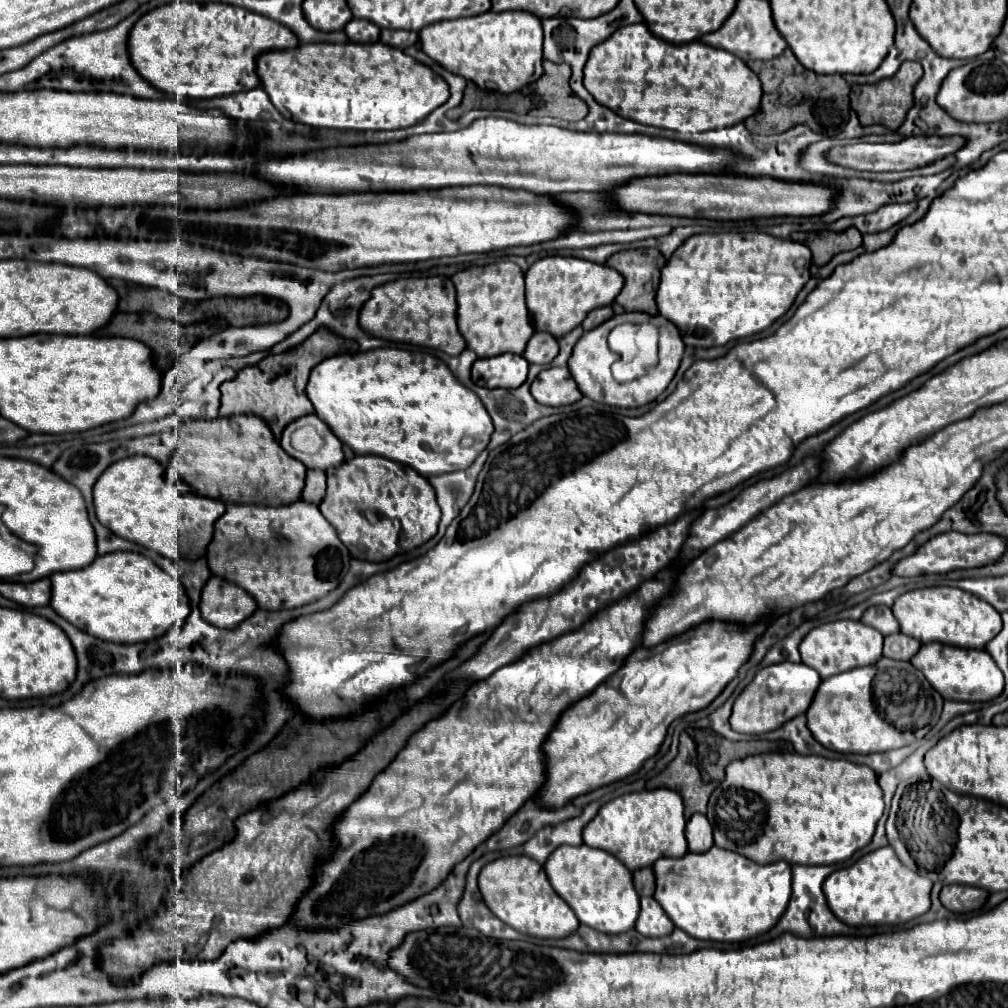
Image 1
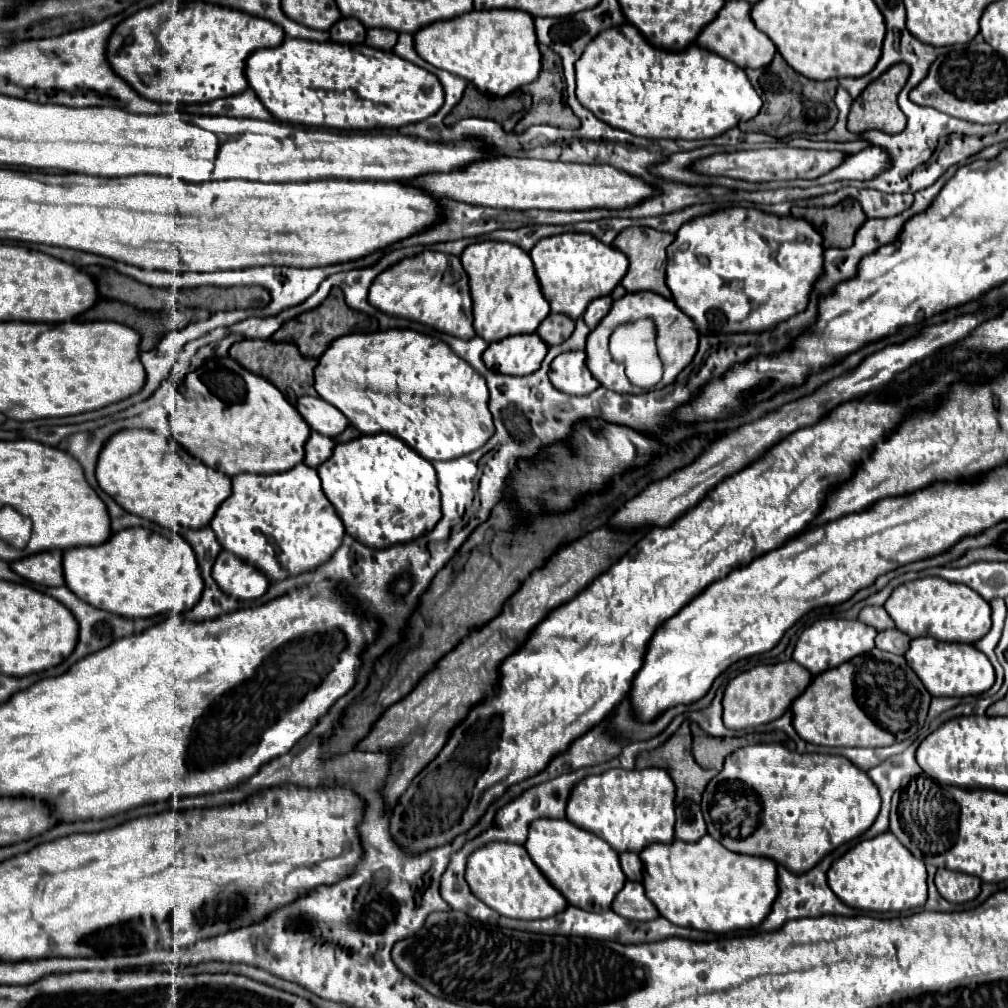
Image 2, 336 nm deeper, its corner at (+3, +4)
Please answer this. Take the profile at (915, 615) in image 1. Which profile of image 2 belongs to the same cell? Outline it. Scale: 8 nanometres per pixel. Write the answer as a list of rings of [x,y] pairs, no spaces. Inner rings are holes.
[[[920,578],[900,584],[884,604],[896,628],[910,638],[932,636],[946,642],[970,642],[974,644],[990,630],[990,604],[980,598],[972,588],[964,584],[952,584],[944,578]]]

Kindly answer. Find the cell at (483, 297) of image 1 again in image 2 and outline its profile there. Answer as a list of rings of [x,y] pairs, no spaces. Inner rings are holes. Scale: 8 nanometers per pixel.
[[[476,242],[470,244],[460,262],[470,278],[474,330],[488,344],[514,334],[532,334],[548,316],[550,306],[540,292],[538,278],[530,256],[508,242]]]

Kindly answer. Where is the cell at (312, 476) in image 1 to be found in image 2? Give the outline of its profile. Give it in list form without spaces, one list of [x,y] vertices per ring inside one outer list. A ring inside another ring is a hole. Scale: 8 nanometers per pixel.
[[[312,432],[312,436],[306,442],[306,456],[304,456],[304,464],[308,468],[318,468],[324,460],[328,460],[328,456],[332,454],[334,448],[334,440],[320,436],[316,432]]]

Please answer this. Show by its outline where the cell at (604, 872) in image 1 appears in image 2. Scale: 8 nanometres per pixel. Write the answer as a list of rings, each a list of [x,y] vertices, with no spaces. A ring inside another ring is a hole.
[[[534,820],[530,824],[530,834],[524,848],[552,886],[556,886],[572,906],[582,910],[608,910],[626,882],[618,862],[618,852],[606,840],[588,830],[572,826],[568,820]]]

